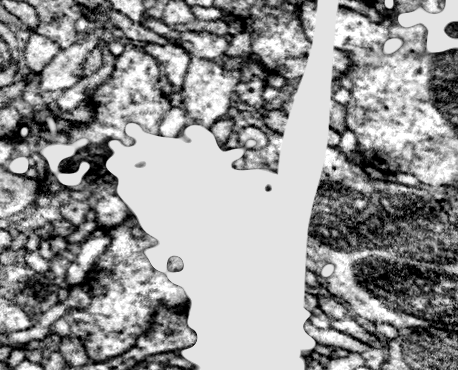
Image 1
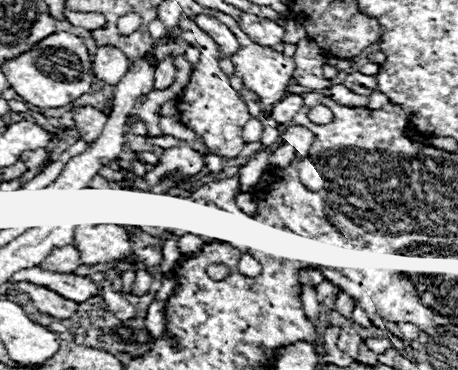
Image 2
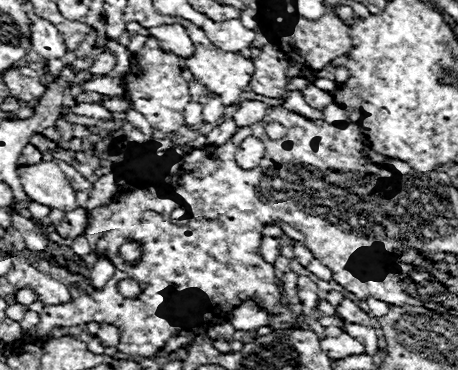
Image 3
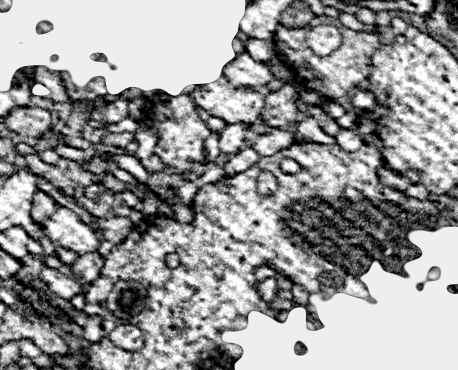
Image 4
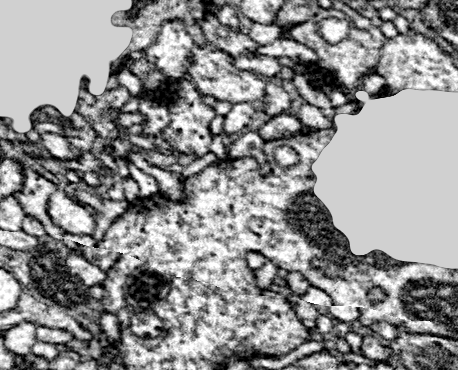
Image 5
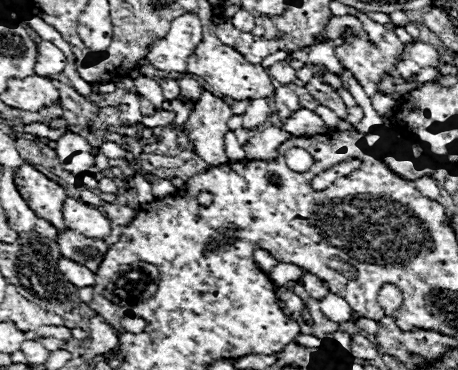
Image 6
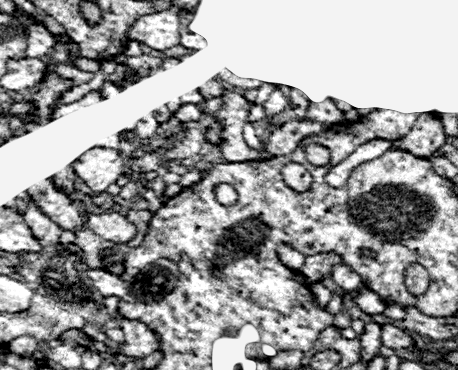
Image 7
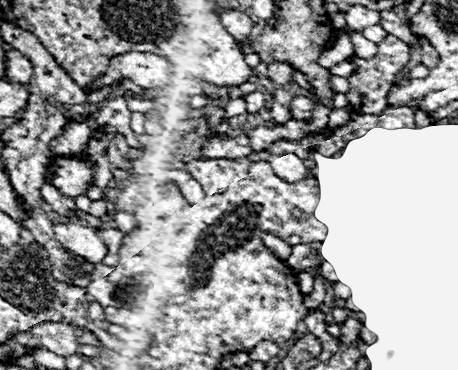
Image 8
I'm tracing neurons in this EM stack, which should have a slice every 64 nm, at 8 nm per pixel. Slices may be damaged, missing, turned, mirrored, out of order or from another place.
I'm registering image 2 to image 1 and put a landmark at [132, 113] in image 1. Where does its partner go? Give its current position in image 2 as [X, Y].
[212, 121]

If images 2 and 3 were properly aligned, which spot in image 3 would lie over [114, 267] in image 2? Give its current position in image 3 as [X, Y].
[47, 205]

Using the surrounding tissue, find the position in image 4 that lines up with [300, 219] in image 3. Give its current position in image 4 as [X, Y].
[293, 258]

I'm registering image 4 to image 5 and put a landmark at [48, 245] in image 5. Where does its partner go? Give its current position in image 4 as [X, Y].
[27, 262]

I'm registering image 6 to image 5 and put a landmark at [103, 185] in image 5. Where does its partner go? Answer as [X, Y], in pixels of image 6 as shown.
[116, 187]

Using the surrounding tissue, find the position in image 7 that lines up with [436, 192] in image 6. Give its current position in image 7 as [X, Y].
[454, 171]

